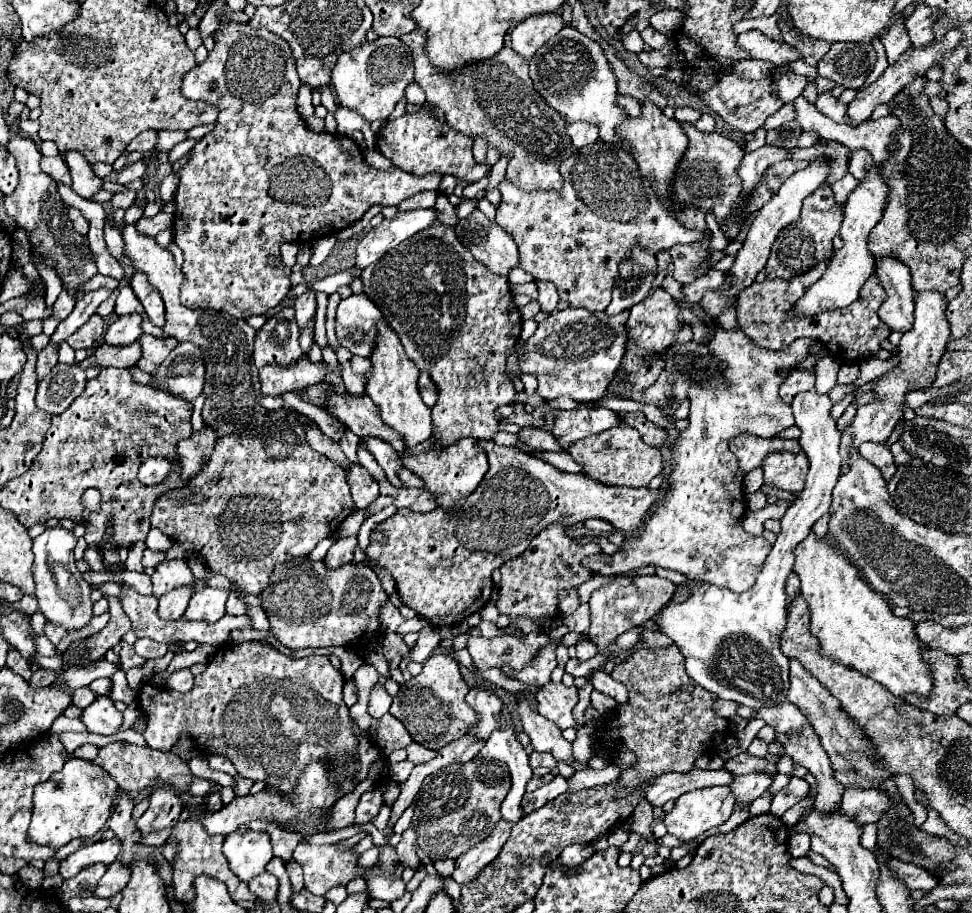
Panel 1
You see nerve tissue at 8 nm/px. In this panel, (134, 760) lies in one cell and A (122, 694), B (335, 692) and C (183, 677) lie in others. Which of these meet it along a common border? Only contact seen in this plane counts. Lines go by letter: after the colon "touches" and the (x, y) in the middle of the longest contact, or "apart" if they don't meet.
A: apart
B: touches (158, 749)
C: apart

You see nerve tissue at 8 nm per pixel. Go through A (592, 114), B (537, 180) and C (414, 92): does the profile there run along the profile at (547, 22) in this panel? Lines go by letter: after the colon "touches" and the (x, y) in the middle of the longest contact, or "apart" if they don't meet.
A: touches (545, 43)
B: touches (519, 54)
C: apart

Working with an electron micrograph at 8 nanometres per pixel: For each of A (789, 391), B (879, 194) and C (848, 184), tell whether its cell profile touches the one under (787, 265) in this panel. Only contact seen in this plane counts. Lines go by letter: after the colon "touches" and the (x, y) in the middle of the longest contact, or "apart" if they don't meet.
A: apart
B: touches (842, 219)
C: touches (834, 198)

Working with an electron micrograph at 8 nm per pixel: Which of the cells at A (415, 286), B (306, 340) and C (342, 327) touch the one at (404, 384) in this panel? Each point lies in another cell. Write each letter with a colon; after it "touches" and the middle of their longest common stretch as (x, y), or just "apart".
A: touches (396, 335)
B: apart
C: touches (376, 338)

